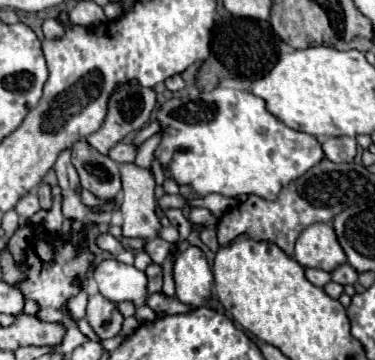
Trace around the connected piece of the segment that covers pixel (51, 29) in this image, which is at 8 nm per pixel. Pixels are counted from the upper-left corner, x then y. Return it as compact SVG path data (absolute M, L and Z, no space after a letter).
M48 18L48 20L44 20L44 36L46 38L62 38L64 36L64 26L58 22L58 20L54 20L54 18Z

